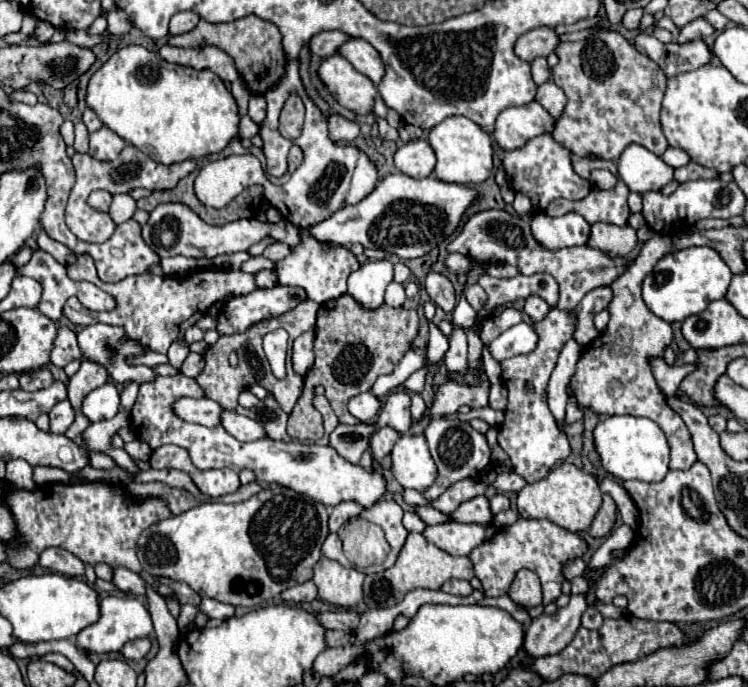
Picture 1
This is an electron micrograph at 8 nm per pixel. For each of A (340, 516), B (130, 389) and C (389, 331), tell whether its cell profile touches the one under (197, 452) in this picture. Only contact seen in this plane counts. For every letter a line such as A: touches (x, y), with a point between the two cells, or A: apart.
A: touches (348, 500)
B: touches (136, 398)
C: touches (303, 441)

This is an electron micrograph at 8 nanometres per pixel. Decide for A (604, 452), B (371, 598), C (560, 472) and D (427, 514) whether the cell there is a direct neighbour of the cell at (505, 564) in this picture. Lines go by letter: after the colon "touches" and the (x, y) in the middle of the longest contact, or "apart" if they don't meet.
A: apart
B: touches (472, 565)
C: touches (550, 522)
D: apart

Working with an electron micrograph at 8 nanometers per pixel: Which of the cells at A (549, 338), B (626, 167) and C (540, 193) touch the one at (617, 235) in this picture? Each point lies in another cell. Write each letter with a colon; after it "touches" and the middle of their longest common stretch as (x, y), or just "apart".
A: apart
B: apart
C: apart

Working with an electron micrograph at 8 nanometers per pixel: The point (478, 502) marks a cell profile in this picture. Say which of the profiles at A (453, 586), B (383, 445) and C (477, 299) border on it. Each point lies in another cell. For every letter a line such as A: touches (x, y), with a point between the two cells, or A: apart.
A: apart
B: apart
C: apart

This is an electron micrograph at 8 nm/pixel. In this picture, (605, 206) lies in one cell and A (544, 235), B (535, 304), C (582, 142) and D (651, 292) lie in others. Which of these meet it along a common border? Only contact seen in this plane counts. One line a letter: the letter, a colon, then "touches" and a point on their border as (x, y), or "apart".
A: touches (569, 212)
B: apart
C: apart
D: apart

